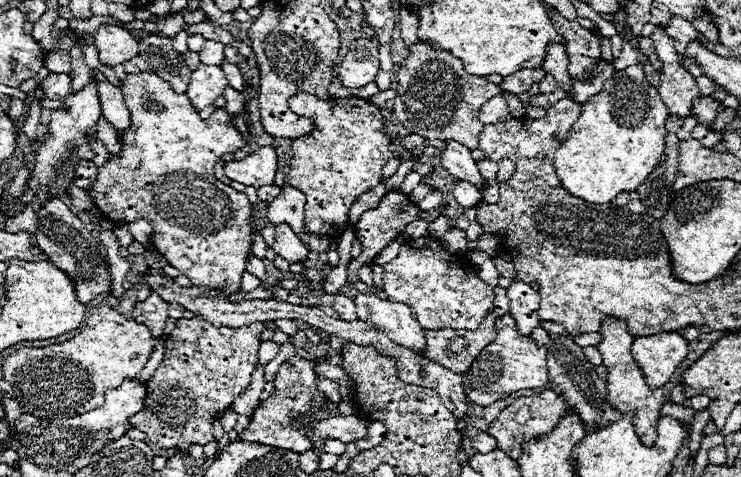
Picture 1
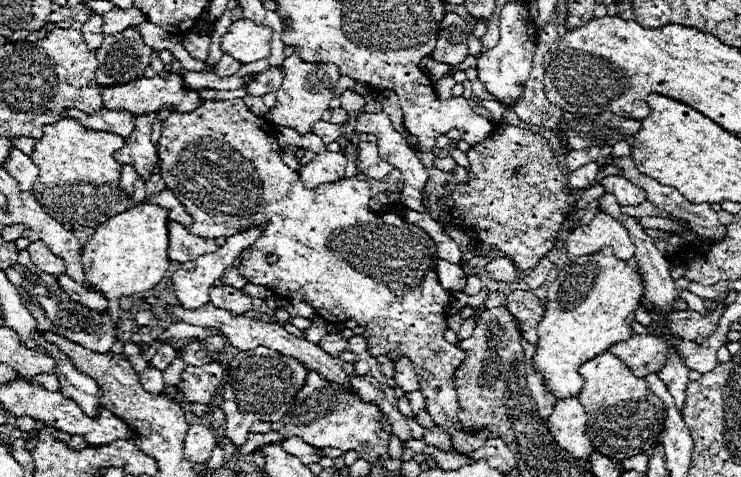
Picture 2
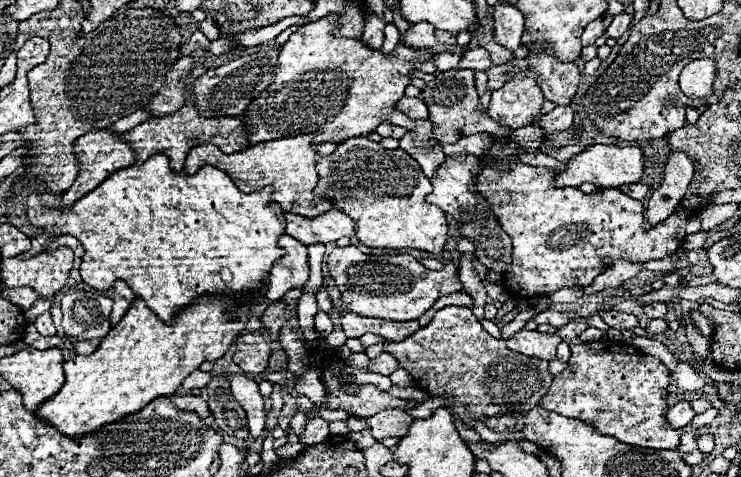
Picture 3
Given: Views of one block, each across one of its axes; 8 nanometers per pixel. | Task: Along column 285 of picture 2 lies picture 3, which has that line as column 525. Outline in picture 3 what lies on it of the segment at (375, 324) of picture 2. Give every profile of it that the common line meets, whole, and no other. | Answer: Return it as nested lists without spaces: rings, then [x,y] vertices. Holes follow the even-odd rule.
[[[520,160],[512,162],[510,170],[504,170],[500,162],[490,162],[478,174],[478,190],[494,206],[500,226],[512,238],[512,264],[506,278],[508,292],[514,296],[536,296],[552,294],[560,288],[590,286],[596,276],[606,272],[616,260],[644,262],[670,256],[682,240],[648,240],[644,228],[644,206],[620,192],[618,188],[604,188],[592,194],[580,192],[578,187],[556,188],[554,178],[558,170],[544,166],[528,166]]]

